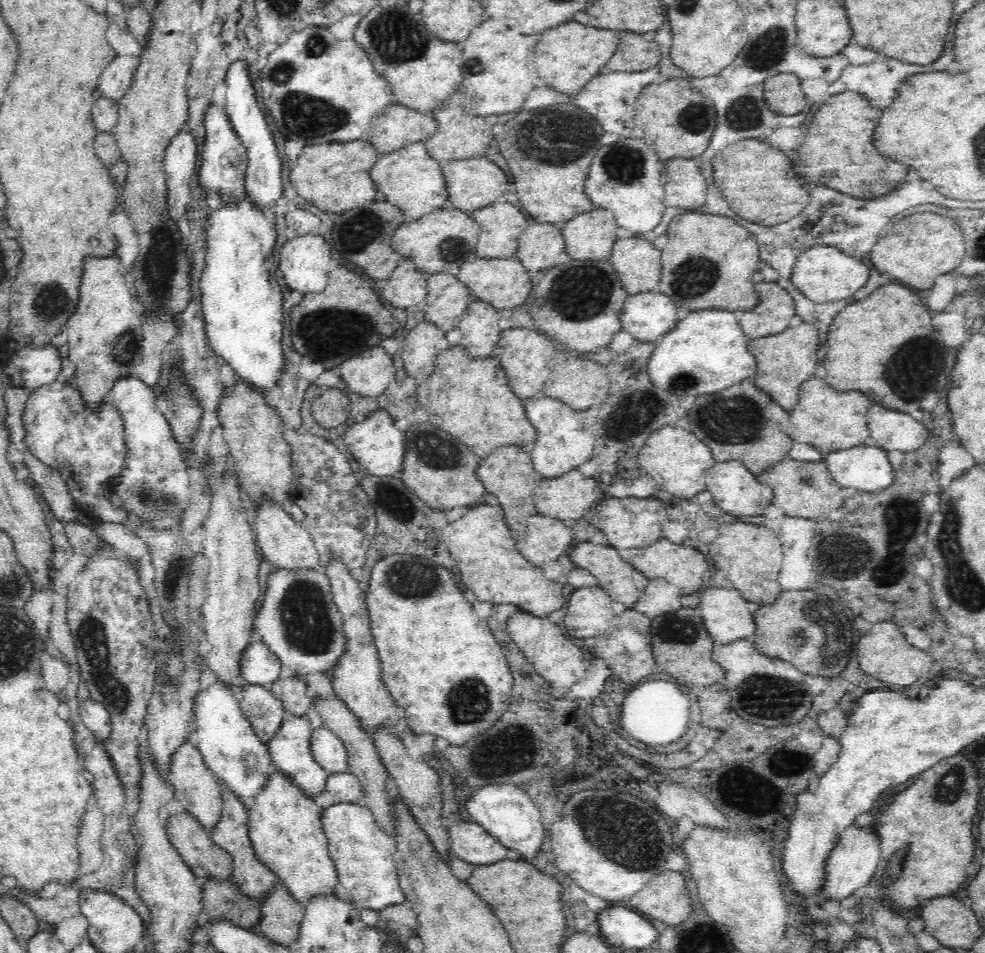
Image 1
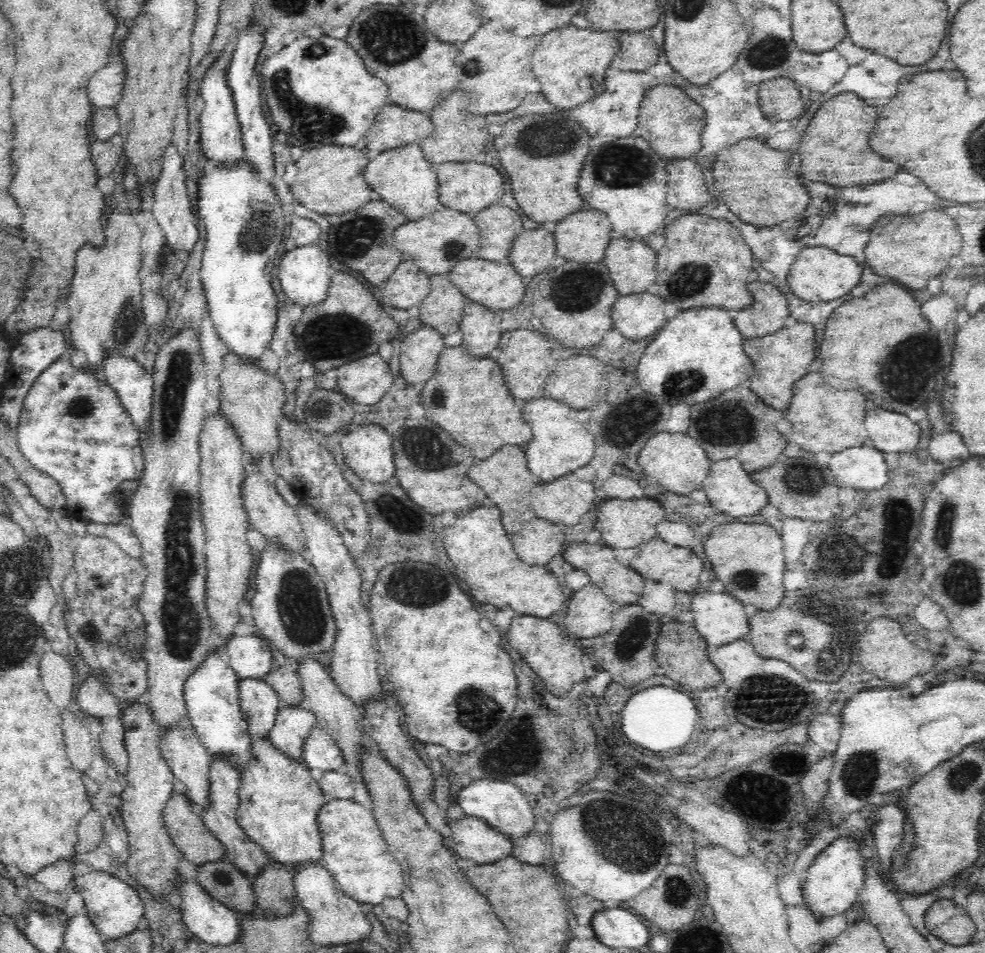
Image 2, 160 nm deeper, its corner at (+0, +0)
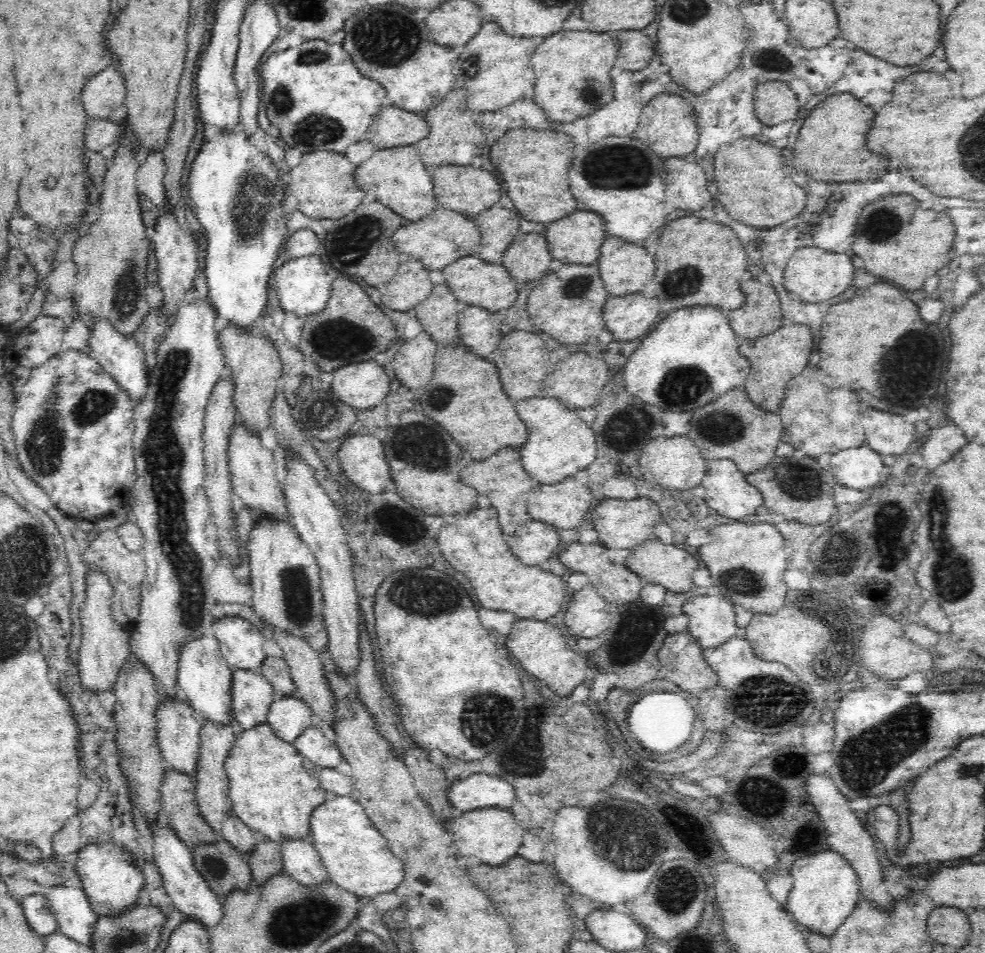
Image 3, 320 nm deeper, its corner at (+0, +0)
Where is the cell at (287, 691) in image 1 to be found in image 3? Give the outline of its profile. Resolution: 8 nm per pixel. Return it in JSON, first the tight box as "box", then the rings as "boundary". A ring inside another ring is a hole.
{"box":[261,656,297,700],"boundary":[[[267,656],[262,664],[261,675],[272,683],[274,700],[297,695],[297,686],[283,657]]]}

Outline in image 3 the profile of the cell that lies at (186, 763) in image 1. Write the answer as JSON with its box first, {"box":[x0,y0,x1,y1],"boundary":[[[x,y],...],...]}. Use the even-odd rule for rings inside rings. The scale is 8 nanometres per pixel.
{"box":[156,696,202,782],"boundary":[[[161,696],[162,702],[156,710],[156,718],[158,719],[157,739],[161,756],[171,769],[192,777],[193,781],[196,782],[196,776],[201,766],[200,732],[202,732],[202,723],[186,701],[169,700],[169,698]]]}

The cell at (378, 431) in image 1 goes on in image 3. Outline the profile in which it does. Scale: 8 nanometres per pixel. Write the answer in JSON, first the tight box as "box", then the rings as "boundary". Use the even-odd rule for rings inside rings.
{"box":[337,434,392,494],"boundary":[[[373,434],[345,436],[337,455],[345,475],[358,487],[378,494],[392,483],[382,440]]]}

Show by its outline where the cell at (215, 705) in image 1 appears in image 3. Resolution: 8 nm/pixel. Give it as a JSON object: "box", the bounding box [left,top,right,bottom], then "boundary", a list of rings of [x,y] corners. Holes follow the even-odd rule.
{"box":[177,634,245,738],"boundary":[[[209,634],[204,638],[192,640],[184,646],[184,652],[182,652],[180,664],[178,664],[177,682],[180,690],[186,694],[187,704],[201,723],[213,722],[219,726],[227,726],[235,738],[240,738],[240,734],[245,728],[234,719],[232,676],[233,669],[229,667],[226,659],[222,656],[220,641],[216,636]]]}

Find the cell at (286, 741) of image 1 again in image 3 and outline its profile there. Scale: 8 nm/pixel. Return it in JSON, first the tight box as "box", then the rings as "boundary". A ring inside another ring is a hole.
{"box":[267,695,313,744],"boundary":[[[298,695],[274,700],[270,706],[267,723],[275,736],[287,744],[294,744],[294,740],[308,727],[312,727],[313,712],[302,702]]]}

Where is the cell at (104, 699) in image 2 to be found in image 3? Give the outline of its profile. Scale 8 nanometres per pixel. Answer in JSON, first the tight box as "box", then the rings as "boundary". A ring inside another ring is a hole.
{"box":[77,572,132,695],"boundary":[[[88,572],[86,600],[79,613],[83,627],[77,667],[82,688],[96,695],[114,691],[114,684],[118,682],[120,668],[132,657],[129,645],[130,633],[122,630],[112,620],[110,601],[111,588],[108,579],[99,572]]]}

